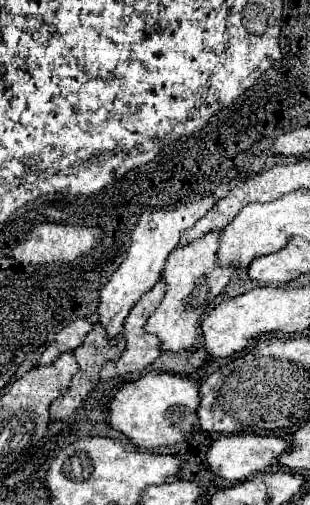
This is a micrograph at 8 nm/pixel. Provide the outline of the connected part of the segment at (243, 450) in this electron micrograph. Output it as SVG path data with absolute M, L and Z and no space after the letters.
M234 434L234 436L222 436L216 440L210 450L208 450L208 466L214 470L218 476L232 480L232 482L242 482L246 478L252 478L258 472L266 472L272 466L278 464L280 454L288 450L288 442L284 438L274 438L274 436L250 436L250 434Z

